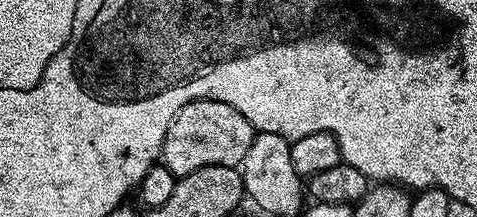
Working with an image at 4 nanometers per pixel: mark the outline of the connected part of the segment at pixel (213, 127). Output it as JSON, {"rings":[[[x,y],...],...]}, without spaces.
{"rings":[[[212,99],[186,103],[178,117],[170,123],[168,134],[162,143],[161,163],[175,177],[203,168],[204,165],[232,165],[239,167],[254,140],[256,130],[235,107]]]}

